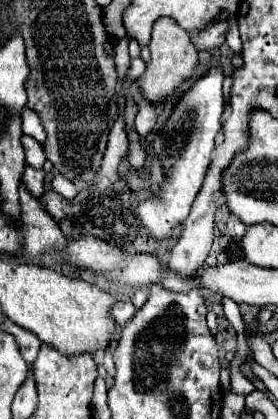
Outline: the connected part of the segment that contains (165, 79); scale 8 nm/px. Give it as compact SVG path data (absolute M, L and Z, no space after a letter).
M160 17L152 27L152 39L150 39L150 63L144 71L144 75L138 79L138 85L142 87L144 97L150 101L160 101L166 95L170 95L184 79L190 77L192 69L198 65L196 47L192 45L192 39L186 29L180 29L180 25L170 17Z

